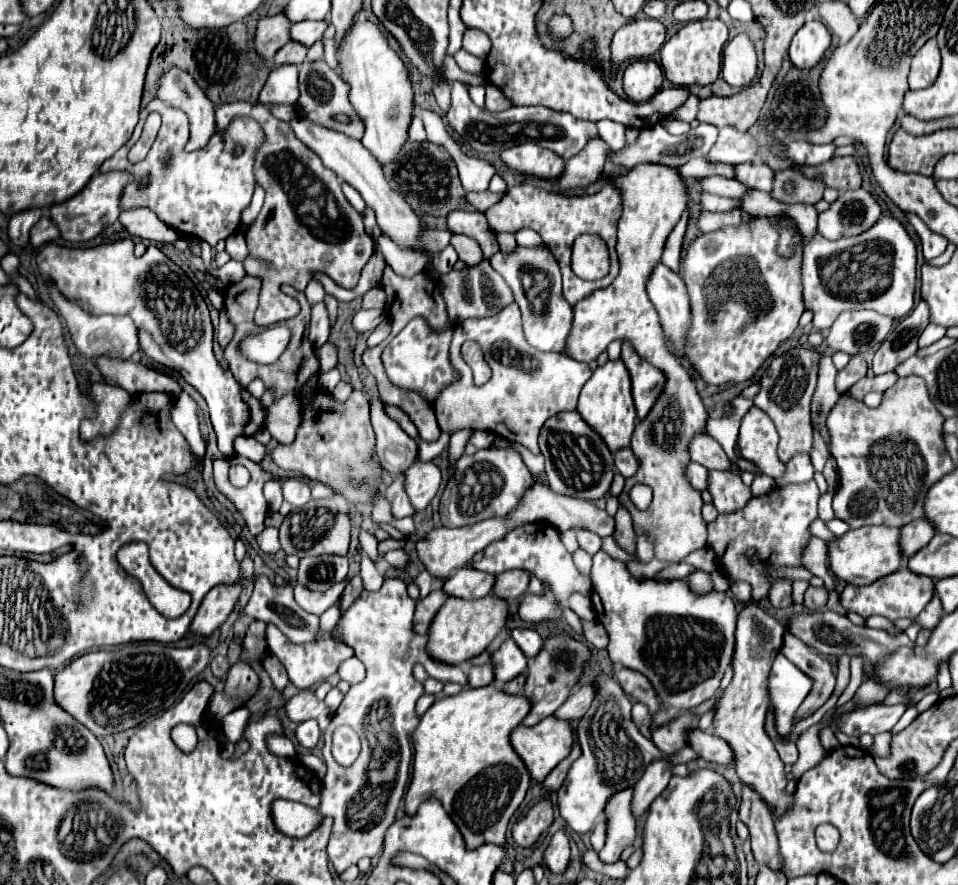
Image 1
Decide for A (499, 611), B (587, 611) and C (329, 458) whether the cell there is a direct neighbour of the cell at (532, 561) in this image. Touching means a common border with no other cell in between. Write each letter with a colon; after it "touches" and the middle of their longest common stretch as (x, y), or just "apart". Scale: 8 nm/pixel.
A: apart
B: touches (576, 593)
C: apart

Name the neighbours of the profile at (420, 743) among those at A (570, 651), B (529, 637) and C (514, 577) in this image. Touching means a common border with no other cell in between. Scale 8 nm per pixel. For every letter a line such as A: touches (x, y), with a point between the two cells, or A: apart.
A: touches (518, 694)
B: apart
C: apart

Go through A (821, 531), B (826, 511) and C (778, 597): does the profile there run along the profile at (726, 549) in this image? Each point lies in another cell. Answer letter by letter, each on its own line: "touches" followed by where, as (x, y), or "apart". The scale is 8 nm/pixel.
A: touches (809, 526)
B: touches (818, 505)
C: touches (768, 590)

